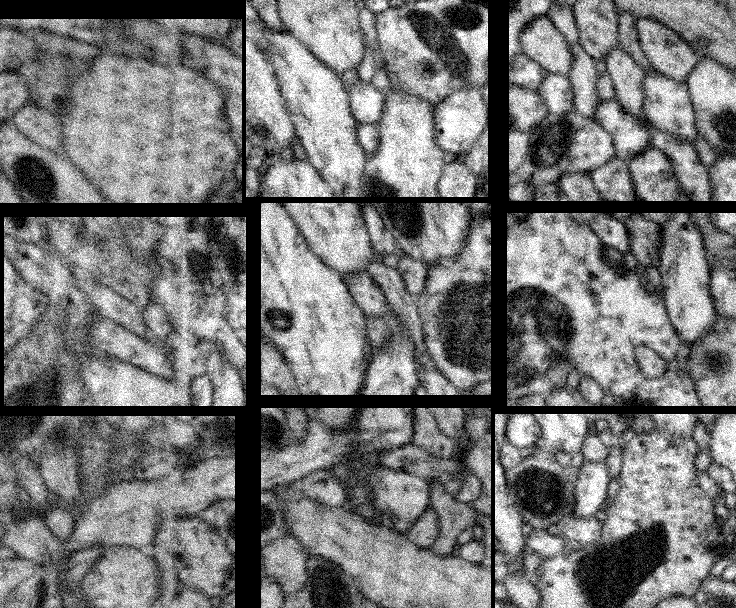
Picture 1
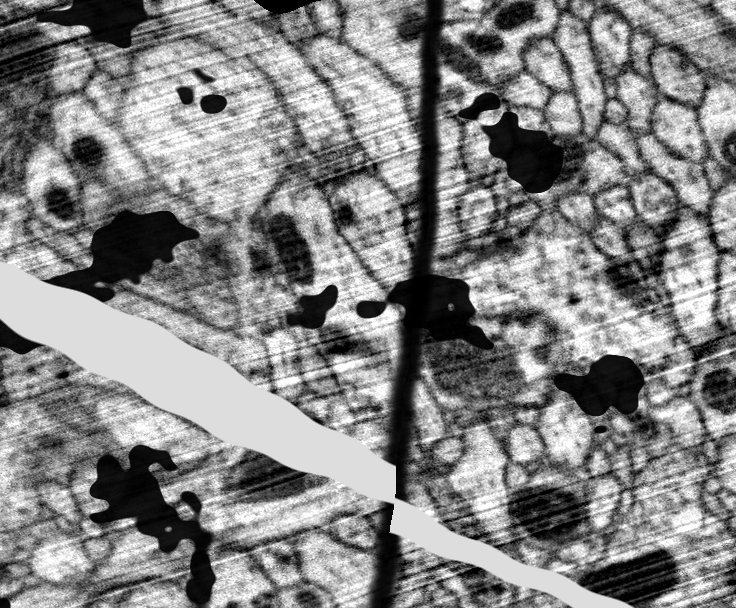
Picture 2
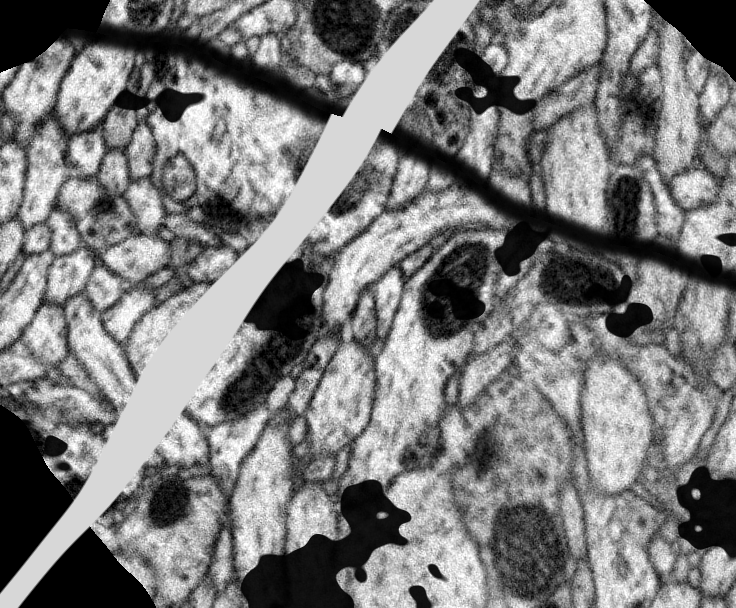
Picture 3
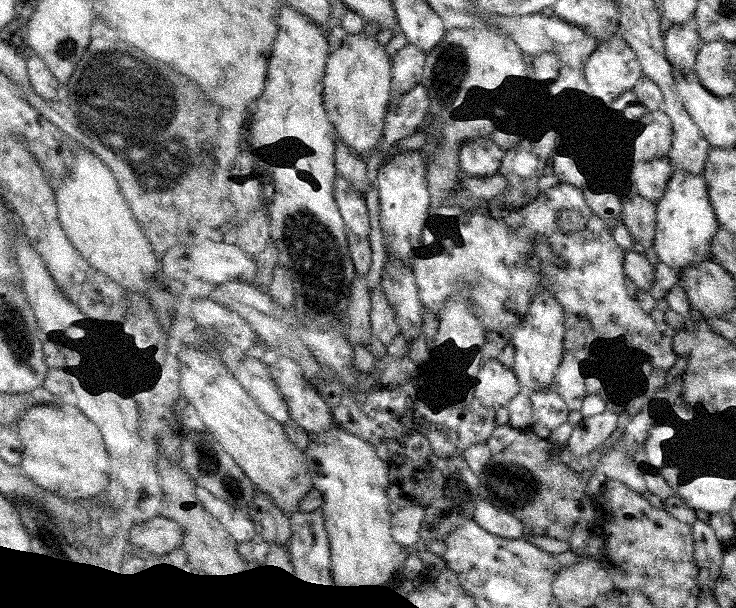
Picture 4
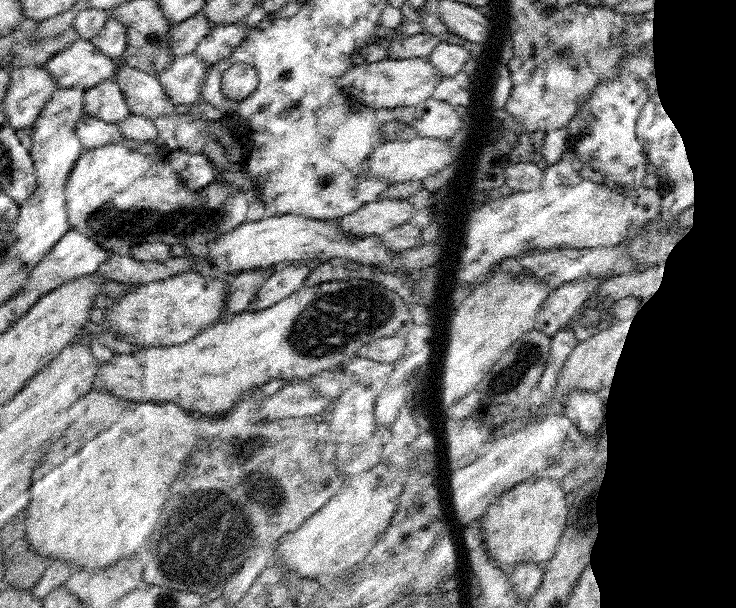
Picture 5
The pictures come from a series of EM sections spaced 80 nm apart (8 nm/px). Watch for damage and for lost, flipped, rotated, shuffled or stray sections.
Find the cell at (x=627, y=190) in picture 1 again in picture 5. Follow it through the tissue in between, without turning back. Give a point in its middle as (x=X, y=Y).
(x=184, y=35)

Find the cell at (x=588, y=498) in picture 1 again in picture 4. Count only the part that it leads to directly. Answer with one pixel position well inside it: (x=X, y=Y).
(x=591, y=433)

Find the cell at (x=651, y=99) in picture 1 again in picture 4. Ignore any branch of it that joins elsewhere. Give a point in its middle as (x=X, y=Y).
(x=717, y=116)

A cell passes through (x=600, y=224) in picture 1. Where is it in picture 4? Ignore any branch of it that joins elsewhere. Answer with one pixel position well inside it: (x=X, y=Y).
(x=604, y=202)

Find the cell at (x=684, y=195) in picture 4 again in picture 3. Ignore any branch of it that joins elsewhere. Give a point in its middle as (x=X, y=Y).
(x=97, y=74)

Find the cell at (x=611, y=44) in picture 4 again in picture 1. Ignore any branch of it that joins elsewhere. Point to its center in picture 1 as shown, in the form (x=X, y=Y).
(x=558, y=90)

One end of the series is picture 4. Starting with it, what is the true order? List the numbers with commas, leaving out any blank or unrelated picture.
4, 5, 3, 2, 1

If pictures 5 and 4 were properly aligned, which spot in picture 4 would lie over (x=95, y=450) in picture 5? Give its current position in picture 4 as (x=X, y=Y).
(x=231, y=13)

